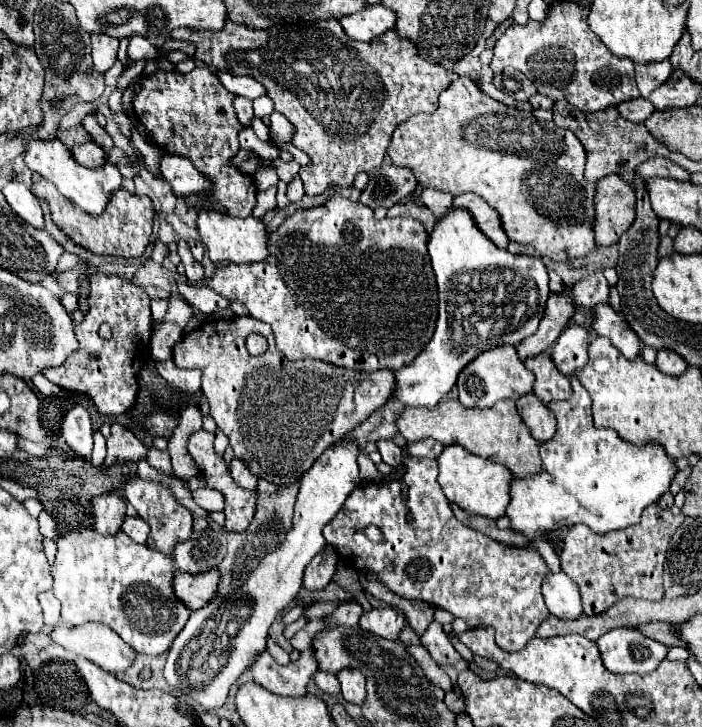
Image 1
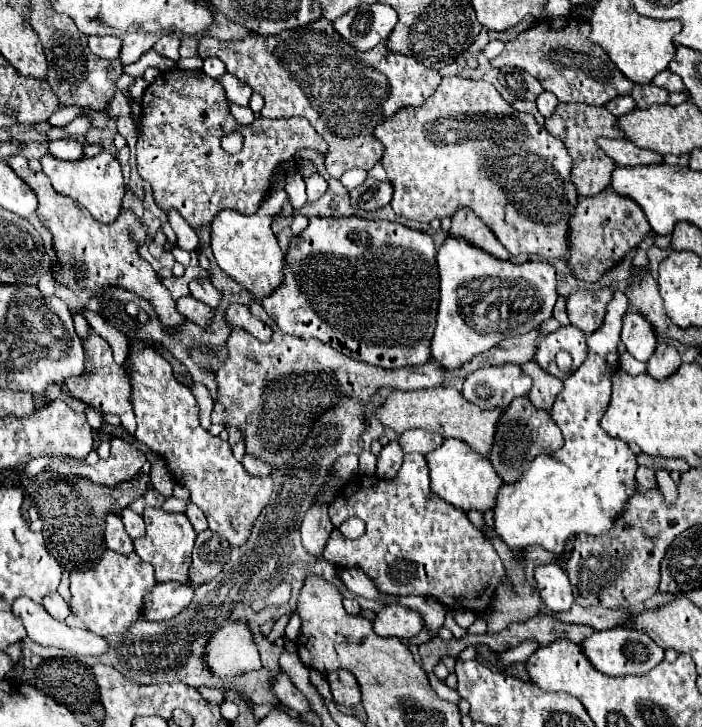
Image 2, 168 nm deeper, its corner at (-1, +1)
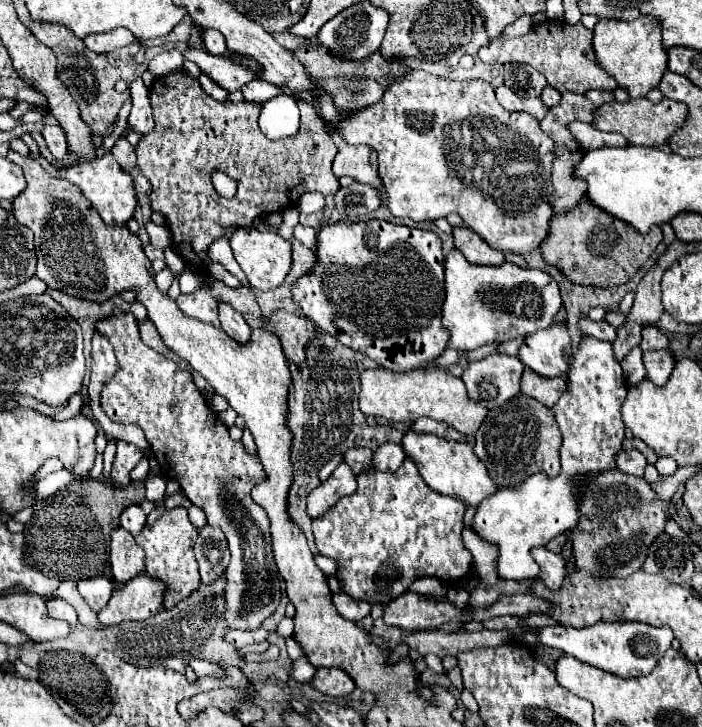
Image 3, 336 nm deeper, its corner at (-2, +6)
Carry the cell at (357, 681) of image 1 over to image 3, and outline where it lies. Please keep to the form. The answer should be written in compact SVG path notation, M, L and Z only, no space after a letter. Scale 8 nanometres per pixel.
M317 667L311 683L309 683L313 689L325 693L325 695L331 695L331 697L341 697L341 695L347 695L355 689L355 683L351 677L347 677L345 671L341 669L327 669L327 667Z

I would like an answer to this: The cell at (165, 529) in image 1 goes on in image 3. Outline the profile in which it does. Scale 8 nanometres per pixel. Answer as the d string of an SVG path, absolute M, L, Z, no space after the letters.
M185 507L175 509L153 509L149 513L147 527L135 535L137 545L145 551L145 563L147 563L147 575L159 579L165 583L165 609L173 609L179 601L187 599L191 593L195 593L201 587L199 567L193 553L193 543L197 539L197 527L189 521Z

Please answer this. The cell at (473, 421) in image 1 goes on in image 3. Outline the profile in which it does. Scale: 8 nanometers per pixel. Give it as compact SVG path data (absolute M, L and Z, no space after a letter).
M423 367L409 373L395 373L391 369L365 369L361 373L359 407L365 415L383 417L387 421L415 421L419 417L431 417L449 423L459 433L473 439L475 431L483 423L487 409L481 403L473 403L467 397L465 385L459 377L437 367Z

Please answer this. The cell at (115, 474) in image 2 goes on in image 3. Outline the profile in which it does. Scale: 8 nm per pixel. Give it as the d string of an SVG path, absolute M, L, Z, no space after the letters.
M117 441L117 455L113 459L113 469L111 475L117 485L129 485L129 473L131 469L141 461L141 451L125 441Z

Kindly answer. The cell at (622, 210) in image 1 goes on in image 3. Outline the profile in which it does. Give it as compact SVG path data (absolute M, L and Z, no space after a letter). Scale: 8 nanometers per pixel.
M581 199L565 215L555 215L551 219L551 229L539 251L549 265L561 269L573 283L607 289L627 283L649 261L661 241L661 229L651 229L647 235L641 235L631 225Z

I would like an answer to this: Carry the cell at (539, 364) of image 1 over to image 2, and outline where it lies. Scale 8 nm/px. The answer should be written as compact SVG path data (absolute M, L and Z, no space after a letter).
M534 360L522 364L522 370L532 376L534 384L532 384L532 390L528 394L530 402L536 406L536 408L544 408L544 410L550 410L558 392L564 388L562 380L558 380L556 376L550 376L548 372L544 372L542 368L538 368L538 364Z

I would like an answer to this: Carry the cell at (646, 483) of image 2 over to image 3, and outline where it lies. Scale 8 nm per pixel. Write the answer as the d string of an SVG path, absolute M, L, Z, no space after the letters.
M621 449L617 455L615 455L615 463L617 463L617 469L621 469L623 473L633 473L635 477L643 477L643 469L647 465L645 457L637 451L637 449L631 449L631 451L625 451Z

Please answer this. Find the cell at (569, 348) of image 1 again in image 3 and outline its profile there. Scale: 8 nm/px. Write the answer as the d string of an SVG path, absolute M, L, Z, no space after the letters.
M559 323L525 337L519 347L519 359L523 361L523 365L541 377L565 375L569 369L565 355L569 353L571 337L567 333L567 327Z

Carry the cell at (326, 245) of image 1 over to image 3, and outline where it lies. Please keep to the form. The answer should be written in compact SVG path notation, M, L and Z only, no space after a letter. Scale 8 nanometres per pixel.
M367 221L367 223L327 223L319 227L319 235L317 235L317 267L311 275L301 277L295 285L293 285L293 301L305 311L305 315L317 323L321 329L325 329L327 333L331 333L333 337L337 337L343 345L371 357L377 365L397 371L397 373L405 373L405 371L415 371L421 369L429 363L433 363L447 347L447 329L441 323L441 307L443 307L443 299L445 299L445 257L441 253L441 239L435 231L423 231L423 229L411 229L411 227L403 227L403 225L393 225L387 221Z

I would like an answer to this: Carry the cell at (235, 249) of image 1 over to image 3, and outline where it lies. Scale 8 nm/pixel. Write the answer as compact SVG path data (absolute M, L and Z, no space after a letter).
M237 229L231 235L231 249L233 249L237 263L245 271L247 279L251 281L251 285L259 291L269 291L269 289L279 287L291 269L291 243L281 239L275 231Z

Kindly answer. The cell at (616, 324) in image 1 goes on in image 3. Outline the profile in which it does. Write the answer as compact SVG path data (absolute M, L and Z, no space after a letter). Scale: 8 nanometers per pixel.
M647 327L643 329L643 339L639 345L643 351L653 351L653 349L667 349L669 347L669 337L657 329L657 327Z

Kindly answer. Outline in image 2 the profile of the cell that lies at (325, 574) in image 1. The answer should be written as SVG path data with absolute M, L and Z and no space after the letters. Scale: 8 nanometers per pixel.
M320 504L312 506L304 514L300 532L302 532L302 544L306 552L310 552L314 558L322 558L326 542L332 532L332 522L328 518L328 506L320 506Z

